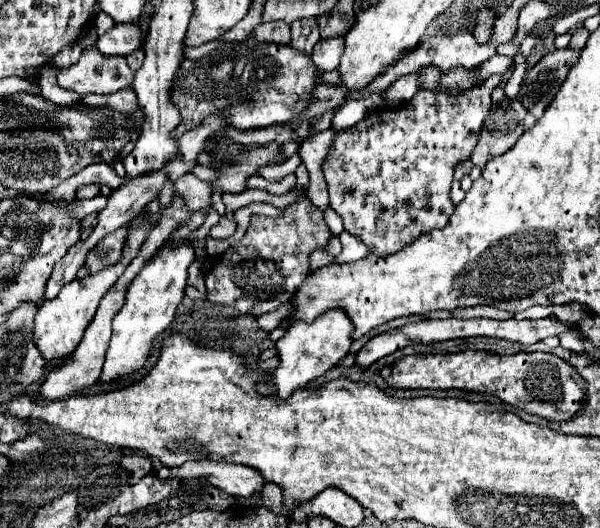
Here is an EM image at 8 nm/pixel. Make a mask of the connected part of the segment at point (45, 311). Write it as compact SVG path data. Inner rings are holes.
M143 215L135 217L133 229L129 229L129 241L125 245L125 253L123 253L123 257L117 265L103 269L101 273L97 273L93 277L85 277L81 281L71 281L69 285L65 285L65 289L61 289L61 293L55 299L43 301L43 305L37 309L35 321L33 321L33 343L41 351L45 361L63 359L63 357L67 357L75 351L75 347L79 345L79 341L81 341L81 337L87 329L87 325L91 323L91 319L93 319L93 315L99 307L99 301L117 283L117 279L123 275L123 271L127 269L131 259L139 253L139 247L145 241L145 237L149 235L149 229L153 229L153 225L145 225Z

